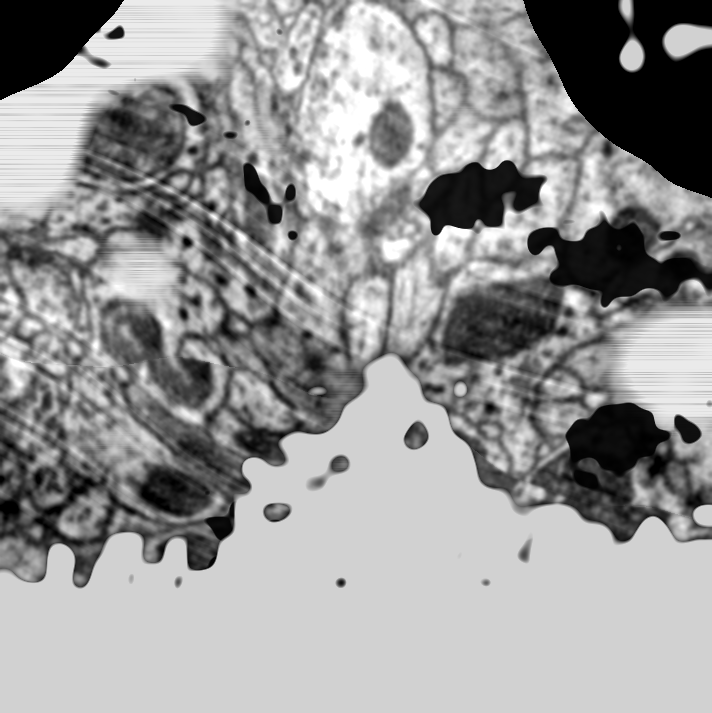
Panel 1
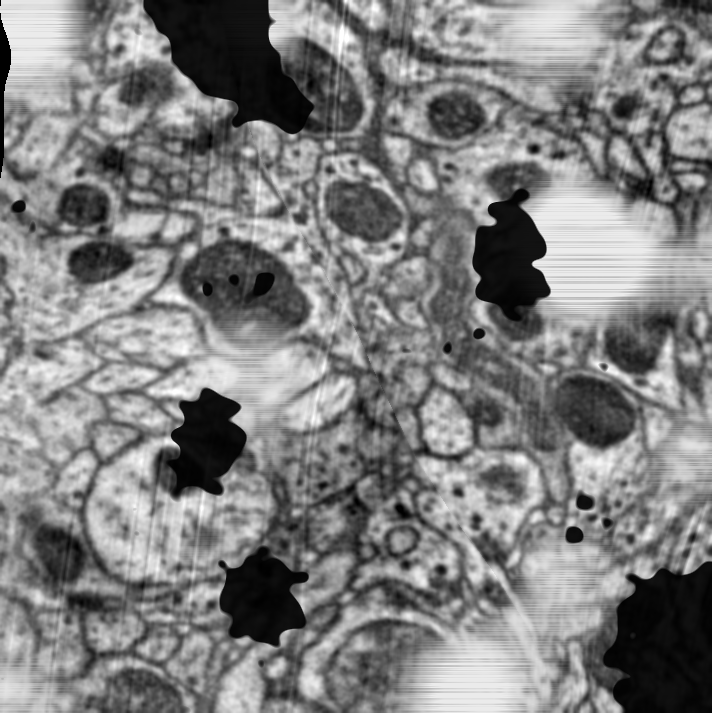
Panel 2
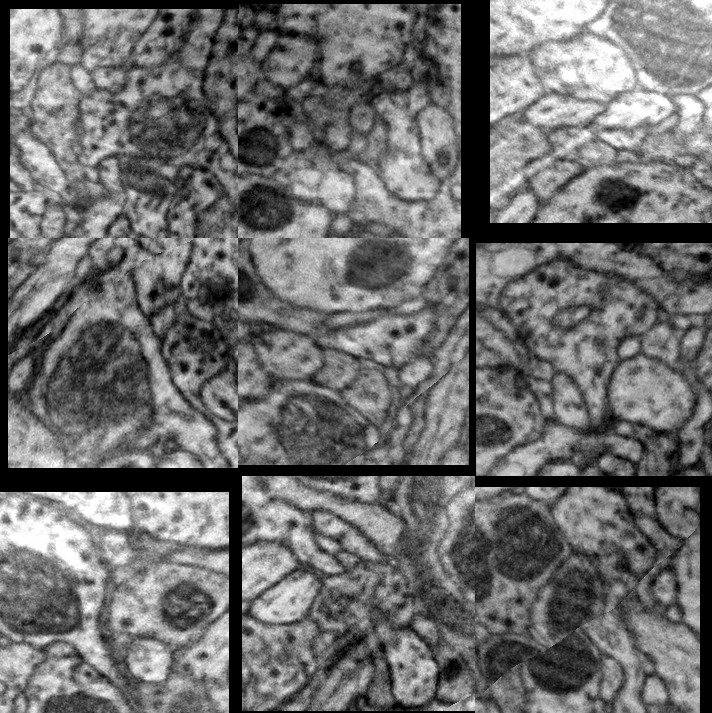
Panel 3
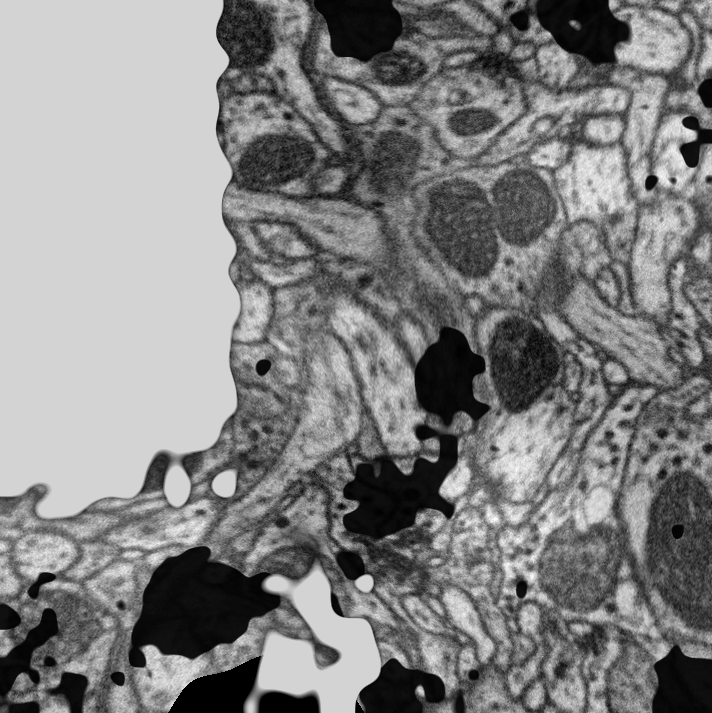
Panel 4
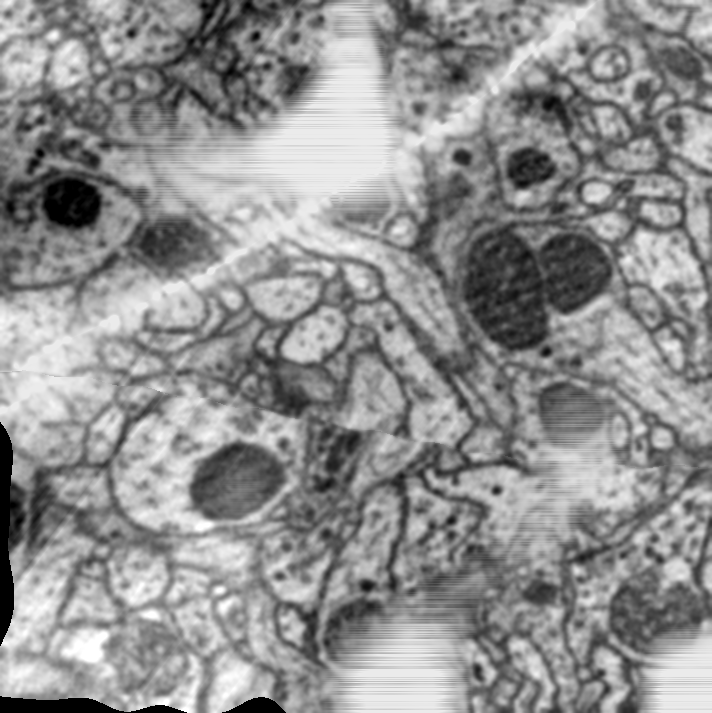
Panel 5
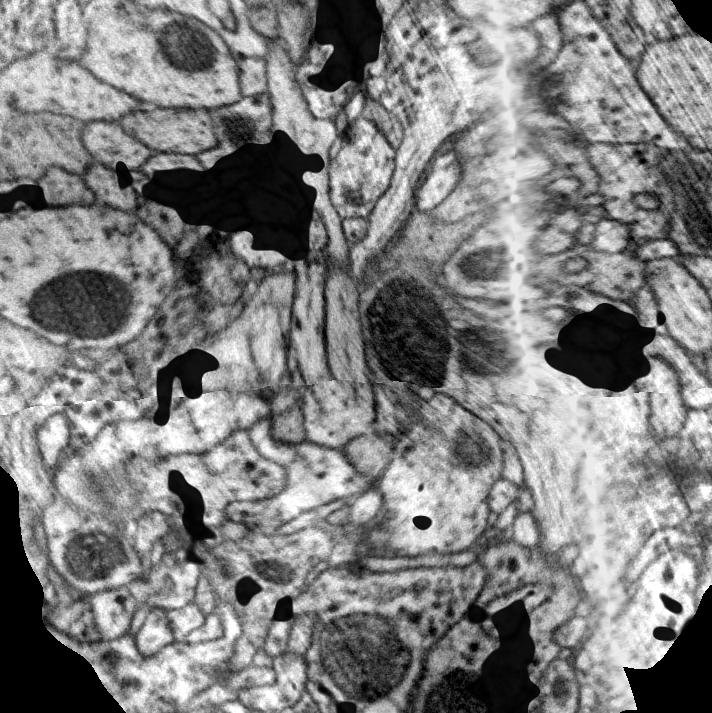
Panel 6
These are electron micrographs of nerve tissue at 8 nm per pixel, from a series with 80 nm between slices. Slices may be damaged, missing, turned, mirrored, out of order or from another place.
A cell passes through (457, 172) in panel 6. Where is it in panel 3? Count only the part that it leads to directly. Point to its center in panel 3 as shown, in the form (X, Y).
(152, 660)

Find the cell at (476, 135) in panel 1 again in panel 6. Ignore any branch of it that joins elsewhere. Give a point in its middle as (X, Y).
(110, 187)

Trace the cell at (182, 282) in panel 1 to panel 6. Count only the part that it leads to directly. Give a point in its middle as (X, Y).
(320, 479)

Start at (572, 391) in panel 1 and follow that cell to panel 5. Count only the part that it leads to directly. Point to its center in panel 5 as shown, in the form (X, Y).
(196, 125)

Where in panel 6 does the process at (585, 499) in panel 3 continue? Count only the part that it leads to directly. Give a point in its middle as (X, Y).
(621, 450)

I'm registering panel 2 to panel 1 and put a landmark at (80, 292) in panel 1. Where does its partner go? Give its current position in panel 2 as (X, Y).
(522, 544)

